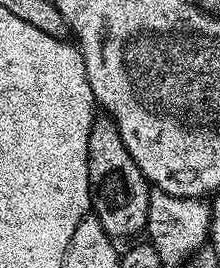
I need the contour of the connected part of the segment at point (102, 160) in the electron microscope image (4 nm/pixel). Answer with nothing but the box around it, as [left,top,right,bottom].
[88,118,151,241]

